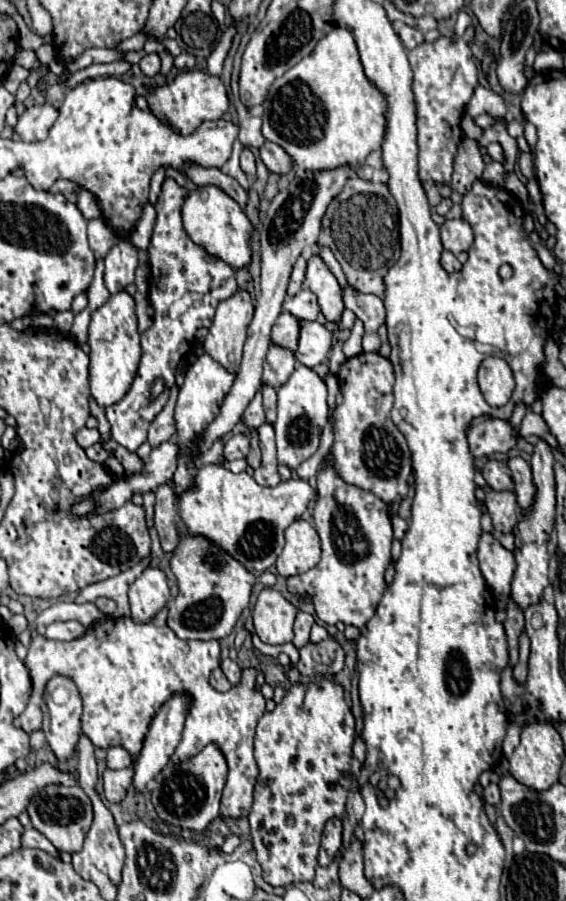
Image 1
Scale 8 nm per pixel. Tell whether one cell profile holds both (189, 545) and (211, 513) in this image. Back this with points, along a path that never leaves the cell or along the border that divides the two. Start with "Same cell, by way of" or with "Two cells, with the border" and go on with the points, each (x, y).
Two cells, with the border (182, 530), (185, 530), (189, 535), (207, 538), (210, 542), (215, 543), (217, 547), (220, 547), (220, 550), (224, 550), (226, 554), (231, 555)

